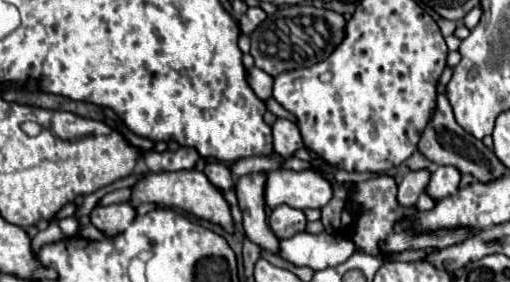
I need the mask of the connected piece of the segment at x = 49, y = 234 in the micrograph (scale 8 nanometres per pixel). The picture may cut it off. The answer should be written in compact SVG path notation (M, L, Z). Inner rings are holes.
M50 223L44 231L40 231L40 233L32 239L32 251L38 251L42 245L46 245L46 243L56 243L56 241L60 241L60 239L64 239L64 233L60 231L60 227L58 227L56 223Z

